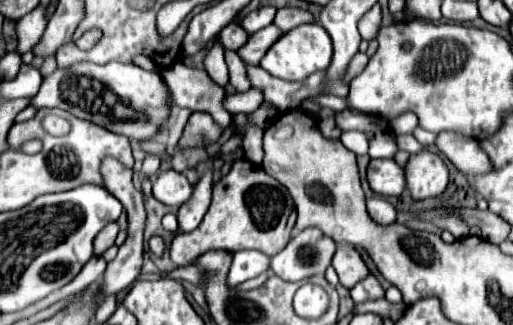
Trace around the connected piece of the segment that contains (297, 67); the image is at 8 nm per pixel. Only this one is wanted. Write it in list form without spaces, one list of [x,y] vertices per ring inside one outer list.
[[[307,23],[283,33],[283,37],[279,37],[279,41],[271,45],[271,49],[265,53],[259,65],[279,79],[303,81],[311,73],[325,71],[331,63],[331,55],[333,55],[333,47],[331,47],[329,33],[319,23]]]

